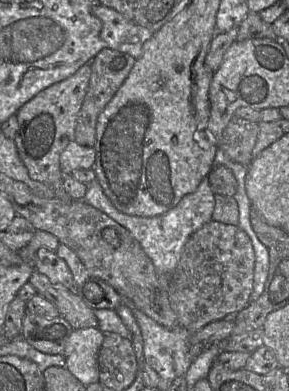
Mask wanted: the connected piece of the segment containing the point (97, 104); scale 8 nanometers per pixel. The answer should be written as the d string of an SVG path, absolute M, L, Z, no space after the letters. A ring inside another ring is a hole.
M108 47L101 49L92 58L90 61L90 81L75 127L74 139L78 144L94 147L96 142L96 123L98 116L122 85L135 61L136 59L133 56Z

